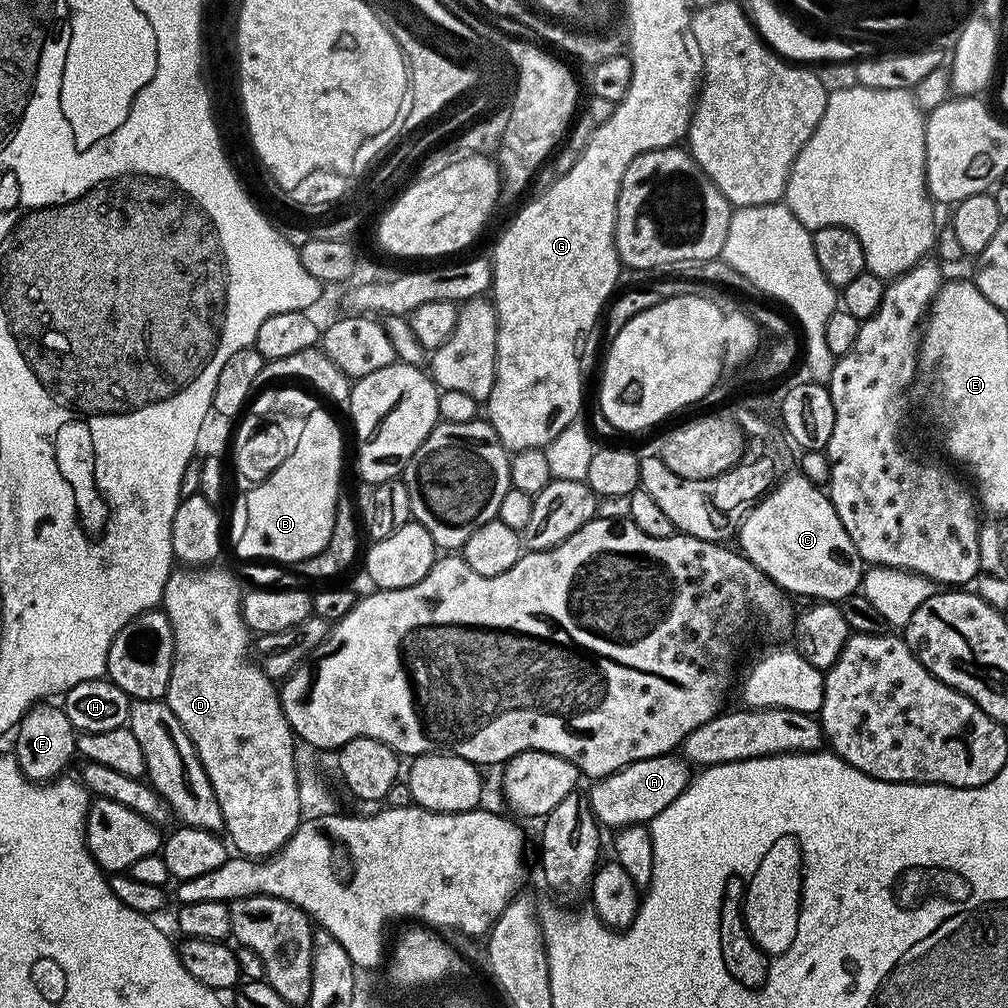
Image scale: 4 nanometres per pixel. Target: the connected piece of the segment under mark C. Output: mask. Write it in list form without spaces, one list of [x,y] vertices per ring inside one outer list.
[[[788,476],[774,488],[749,511],[753,511],[749,516],[745,515],[741,519],[738,525],[739,551],[785,593],[812,596],[808,598],[816,602],[839,602],[847,596],[857,595],[866,565],[854,542],[850,542],[850,534],[846,534],[846,526],[842,526],[842,518],[838,518],[827,491],[821,485],[819,488],[818,485],[811,484],[804,476]]]

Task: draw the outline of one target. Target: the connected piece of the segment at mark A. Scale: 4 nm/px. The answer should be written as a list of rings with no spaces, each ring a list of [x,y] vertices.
[[[671,753],[640,759],[612,775],[599,777],[588,790],[592,812],[601,825],[617,830],[631,824],[646,824],[662,812],[691,784],[688,762]]]

